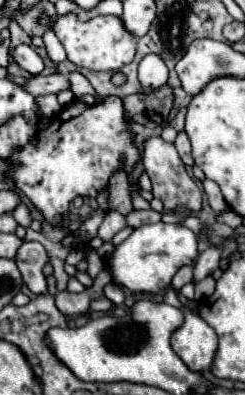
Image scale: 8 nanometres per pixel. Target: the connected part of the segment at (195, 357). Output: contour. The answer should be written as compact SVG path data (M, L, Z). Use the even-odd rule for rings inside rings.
M185 311L183 325L171 335L171 347L191 371L205 371L213 363L217 335L197 313Z

